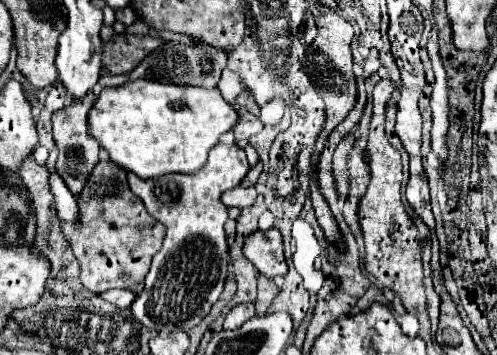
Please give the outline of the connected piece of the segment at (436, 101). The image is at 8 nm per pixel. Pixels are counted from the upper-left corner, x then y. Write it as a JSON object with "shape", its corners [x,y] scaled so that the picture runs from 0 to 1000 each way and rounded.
{"shape":[[[879,96],[863,113],[859,124],[863,163],[871,175],[871,203],[875,203],[875,242],[871,242],[871,270],[867,270],[867,310],[871,310],[871,361],[867,361],[867,400],[871,423],[887,445],[887,456],[899,451],[899,411],[895,411],[895,377],[899,377],[899,214],[883,163],[879,141]]]}

